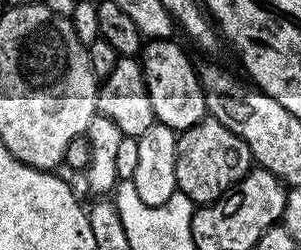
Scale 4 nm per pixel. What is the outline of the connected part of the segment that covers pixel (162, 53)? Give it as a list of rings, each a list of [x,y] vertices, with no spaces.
[[[173,39],[150,40],[143,47],[140,53],[142,69],[144,70],[144,78],[148,86],[148,96],[152,98],[152,110],[154,111],[154,119],[159,124],[168,126],[173,132],[182,133],[192,126],[196,126],[196,122],[207,119],[208,113],[206,103],[204,102],[204,90],[202,83],[198,77],[198,70],[195,61],[190,61],[190,56],[178,44],[173,44]]]

